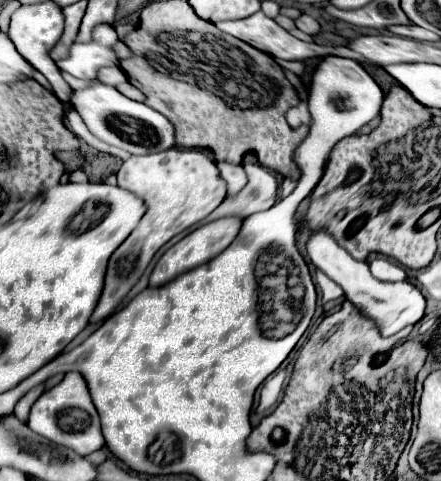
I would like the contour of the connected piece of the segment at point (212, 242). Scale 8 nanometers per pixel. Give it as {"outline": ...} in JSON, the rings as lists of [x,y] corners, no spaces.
{"outline":[[[221,218],[221,220],[215,220],[215,222],[209,222],[205,226],[199,226],[197,230],[193,230],[191,234],[187,234],[183,240],[179,240],[177,244],[173,244],[163,256],[161,260],[157,262],[151,278],[149,278],[149,288],[159,288],[159,286],[165,286],[167,282],[175,280],[179,274],[187,272],[187,270],[193,270],[195,266],[201,266],[205,262],[209,262],[211,258],[215,258],[219,252],[223,252],[231,242],[233,238],[237,236],[241,228],[241,218]]]}

